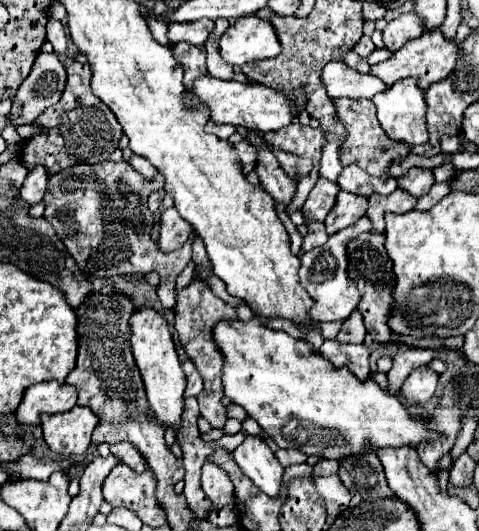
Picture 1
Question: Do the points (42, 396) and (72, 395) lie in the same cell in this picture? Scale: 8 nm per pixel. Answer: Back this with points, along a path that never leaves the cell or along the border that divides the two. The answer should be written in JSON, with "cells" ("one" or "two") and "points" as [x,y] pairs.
{"cells":"one","points":[[57,393]]}

